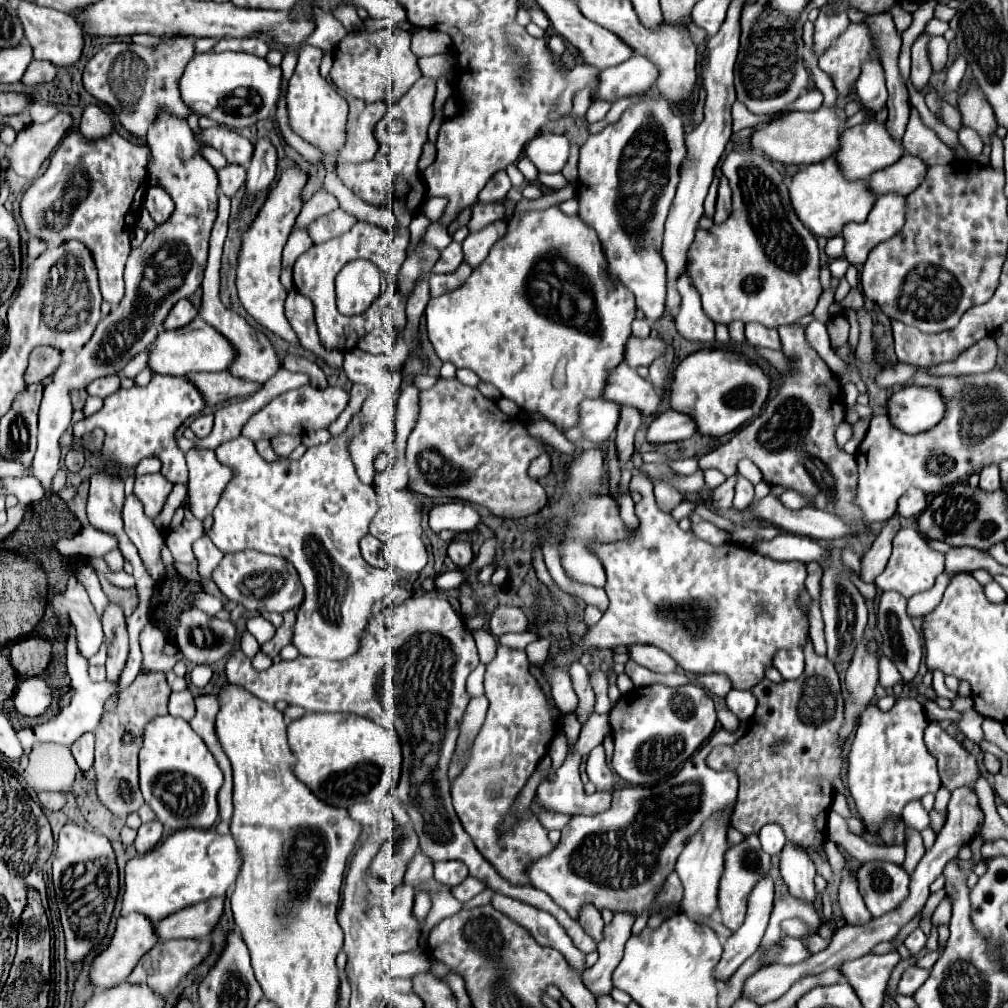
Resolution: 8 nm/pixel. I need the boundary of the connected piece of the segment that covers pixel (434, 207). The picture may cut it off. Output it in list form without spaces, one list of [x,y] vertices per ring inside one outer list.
[[[431,197],[431,199],[427,199],[427,203],[423,205],[423,213],[427,215],[427,219],[437,221],[437,219],[443,215],[445,207],[447,207],[447,199],[443,199],[443,197]]]

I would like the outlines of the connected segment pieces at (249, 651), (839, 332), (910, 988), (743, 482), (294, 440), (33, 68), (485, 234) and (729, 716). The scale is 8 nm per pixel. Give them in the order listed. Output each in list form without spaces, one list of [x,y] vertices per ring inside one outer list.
[[[245,631],[240,638],[240,649],[252,659],[260,651],[260,645],[248,631]]]
[[[837,315],[831,319],[831,323],[827,325],[829,329],[829,337],[831,337],[831,345],[837,349],[841,345],[847,343],[849,339],[849,321],[843,315]]]
[[[909,967],[903,975],[901,975],[901,981],[897,985],[897,993],[899,995],[913,995],[929,977],[929,971],[927,969],[919,969],[919,967]]]
[[[737,477],[733,507],[739,511],[745,511],[747,503],[751,503],[751,501],[753,501],[753,485],[745,477]]]
[[[277,435],[271,439],[271,445],[275,449],[275,453],[279,453],[281,457],[289,457],[289,453],[301,443],[299,435]]]
[[[33,59],[31,65],[27,67],[25,75],[23,75],[23,83],[25,85],[39,85],[39,83],[53,81],[55,75],[57,75],[57,67],[53,63],[45,63],[45,61]]]
[[[499,221],[499,223],[487,225],[481,231],[469,233],[469,237],[463,241],[463,259],[471,267],[479,267],[487,257],[489,249],[495,245],[495,241],[505,235],[505,227],[507,227],[505,221]]]
[[[729,709],[717,711],[717,719],[721,721],[723,729],[727,729],[727,731],[737,731],[737,729],[739,729],[739,725],[741,725],[741,721],[739,721],[739,719],[729,711]]]

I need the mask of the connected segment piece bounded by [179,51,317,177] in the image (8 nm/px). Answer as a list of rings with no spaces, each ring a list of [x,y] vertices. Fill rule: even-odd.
[[[223,51],[223,53],[195,55],[185,67],[185,73],[179,81],[179,89],[181,89],[181,97],[185,105],[193,109],[199,117],[205,115],[209,119],[215,119],[219,125],[225,125],[231,129],[241,129],[261,119],[271,119],[287,156],[298,163],[304,172],[310,172],[310,177],[312,177],[317,172],[317,167],[305,161],[285,142],[277,117],[275,117],[277,101],[281,97],[281,83],[283,83],[281,67],[271,67],[267,59],[251,55],[251,53]]]

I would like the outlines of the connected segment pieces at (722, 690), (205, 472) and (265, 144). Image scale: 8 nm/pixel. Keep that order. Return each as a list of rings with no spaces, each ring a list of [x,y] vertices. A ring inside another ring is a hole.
[[[711,673],[711,675],[701,675],[699,683],[709,689],[711,693],[725,697],[733,687],[731,687],[731,679],[727,679],[727,675],[719,675],[719,673]]]
[[[191,449],[185,453],[187,457],[187,467],[189,472],[188,495],[190,509],[202,520],[212,514],[223,487],[231,481],[233,471],[221,465],[215,459],[215,453],[205,449],[197,451]]]
[[[267,137],[255,143],[255,151],[247,169],[247,191],[249,195],[259,189],[267,189],[277,175],[277,151]]]

